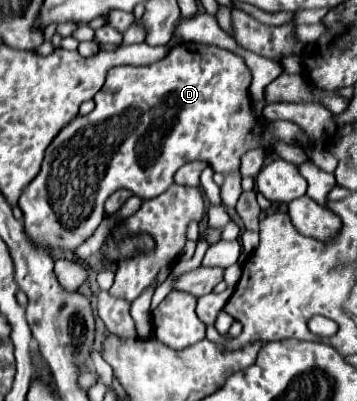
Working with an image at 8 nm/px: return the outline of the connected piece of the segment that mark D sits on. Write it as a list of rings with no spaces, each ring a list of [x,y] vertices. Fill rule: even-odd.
[[[179,43],[175,47],[169,49],[169,53],[159,61],[159,63],[151,63],[147,67],[131,67],[131,65],[121,65],[121,67],[113,67],[109,73],[107,73],[107,79],[105,79],[105,85],[97,91],[95,95],[95,109],[85,115],[85,117],[75,117],[55,139],[53,143],[47,147],[45,151],[45,159],[43,159],[43,165],[41,165],[41,173],[27,185],[27,189],[23,191],[23,197],[19,199],[19,207],[23,211],[23,223],[25,223],[25,233],[27,237],[41,245],[41,247],[65,247],[65,249],[75,249],[79,247],[103,221],[103,203],[105,199],[115,191],[115,189],[131,189],[137,197],[143,197],[143,199],[151,199],[151,197],[157,197],[161,195],[171,183],[173,183],[173,175],[175,171],[189,163],[189,161],[203,161],[207,163],[215,173],[223,173],[225,175],[225,183],[223,183],[223,191],[221,191],[221,199],[227,207],[235,207],[239,195],[241,195],[241,173],[239,173],[239,163],[241,163],[241,157],[249,151],[249,149],[259,149],[263,145],[273,145],[275,141],[283,141],[287,145],[297,145],[301,147],[309,161],[313,161],[319,169],[327,171],[327,173],[333,173],[335,167],[337,167],[337,159],[327,153],[321,145],[315,145],[315,143],[307,143],[307,139],[303,139],[303,133],[299,131],[299,127],[295,127],[295,123],[269,123],[265,125],[259,117],[253,115],[253,101],[249,97],[249,83],[251,83],[251,71],[249,67],[245,65],[243,57],[235,55],[233,51],[227,51],[227,49],[221,49],[221,47],[215,47],[215,45],[205,45],[205,43]]]

